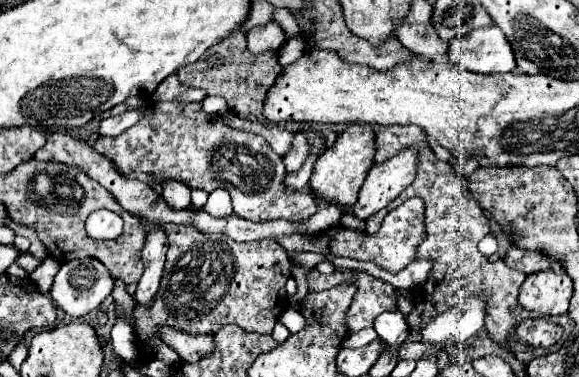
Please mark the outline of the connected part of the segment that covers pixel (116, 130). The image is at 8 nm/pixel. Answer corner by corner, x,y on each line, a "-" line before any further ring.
141,107
141,109
129,109
129,111
125,111
125,113
117,115
117,117
103,119
101,125
99,125
99,133
101,133
103,137
115,137
115,135
119,135
121,131
129,129
131,125
135,125
135,121
141,119
143,111
145,111
145,107

